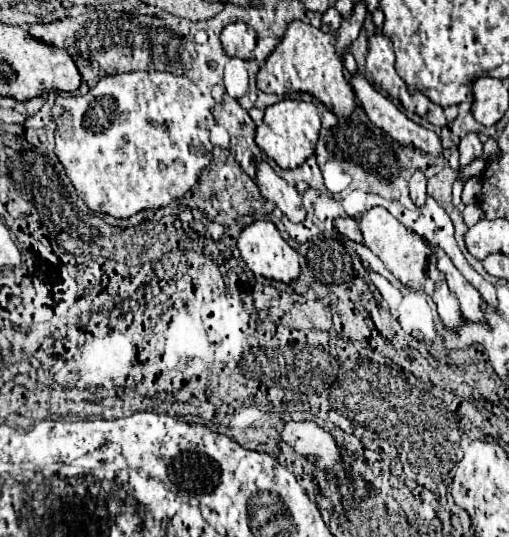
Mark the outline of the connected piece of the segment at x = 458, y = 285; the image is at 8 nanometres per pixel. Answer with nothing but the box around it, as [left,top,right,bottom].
[437,255,487,325]

